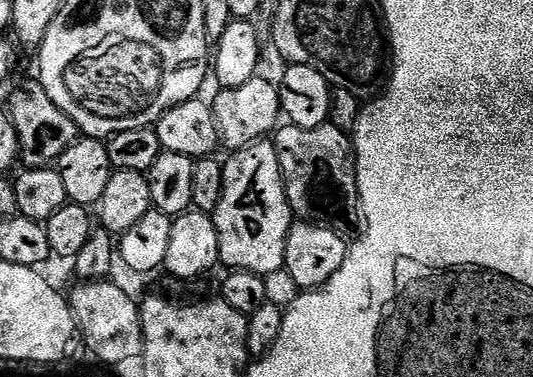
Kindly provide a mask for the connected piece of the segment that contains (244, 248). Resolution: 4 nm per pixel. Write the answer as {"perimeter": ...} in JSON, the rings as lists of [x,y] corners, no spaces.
{"perimeter":[[[258,141],[253,143],[250,147],[243,151],[232,152],[224,160],[223,170],[225,172],[226,180],[233,181],[233,179],[266,179],[269,184],[264,187],[263,184],[257,183],[253,187],[253,191],[257,196],[254,199],[245,199],[245,195],[241,191],[233,191],[224,196],[223,211],[225,207],[226,223],[223,223],[223,235],[221,240],[221,258],[222,264],[226,263],[226,268],[236,269],[238,271],[250,271],[262,277],[270,277],[276,271],[280,272],[285,266],[285,235],[290,231],[291,224],[294,222],[295,216],[289,209],[289,202],[287,201],[287,193],[285,192],[285,184],[281,177],[281,162],[277,156],[277,148],[272,142]]]}

